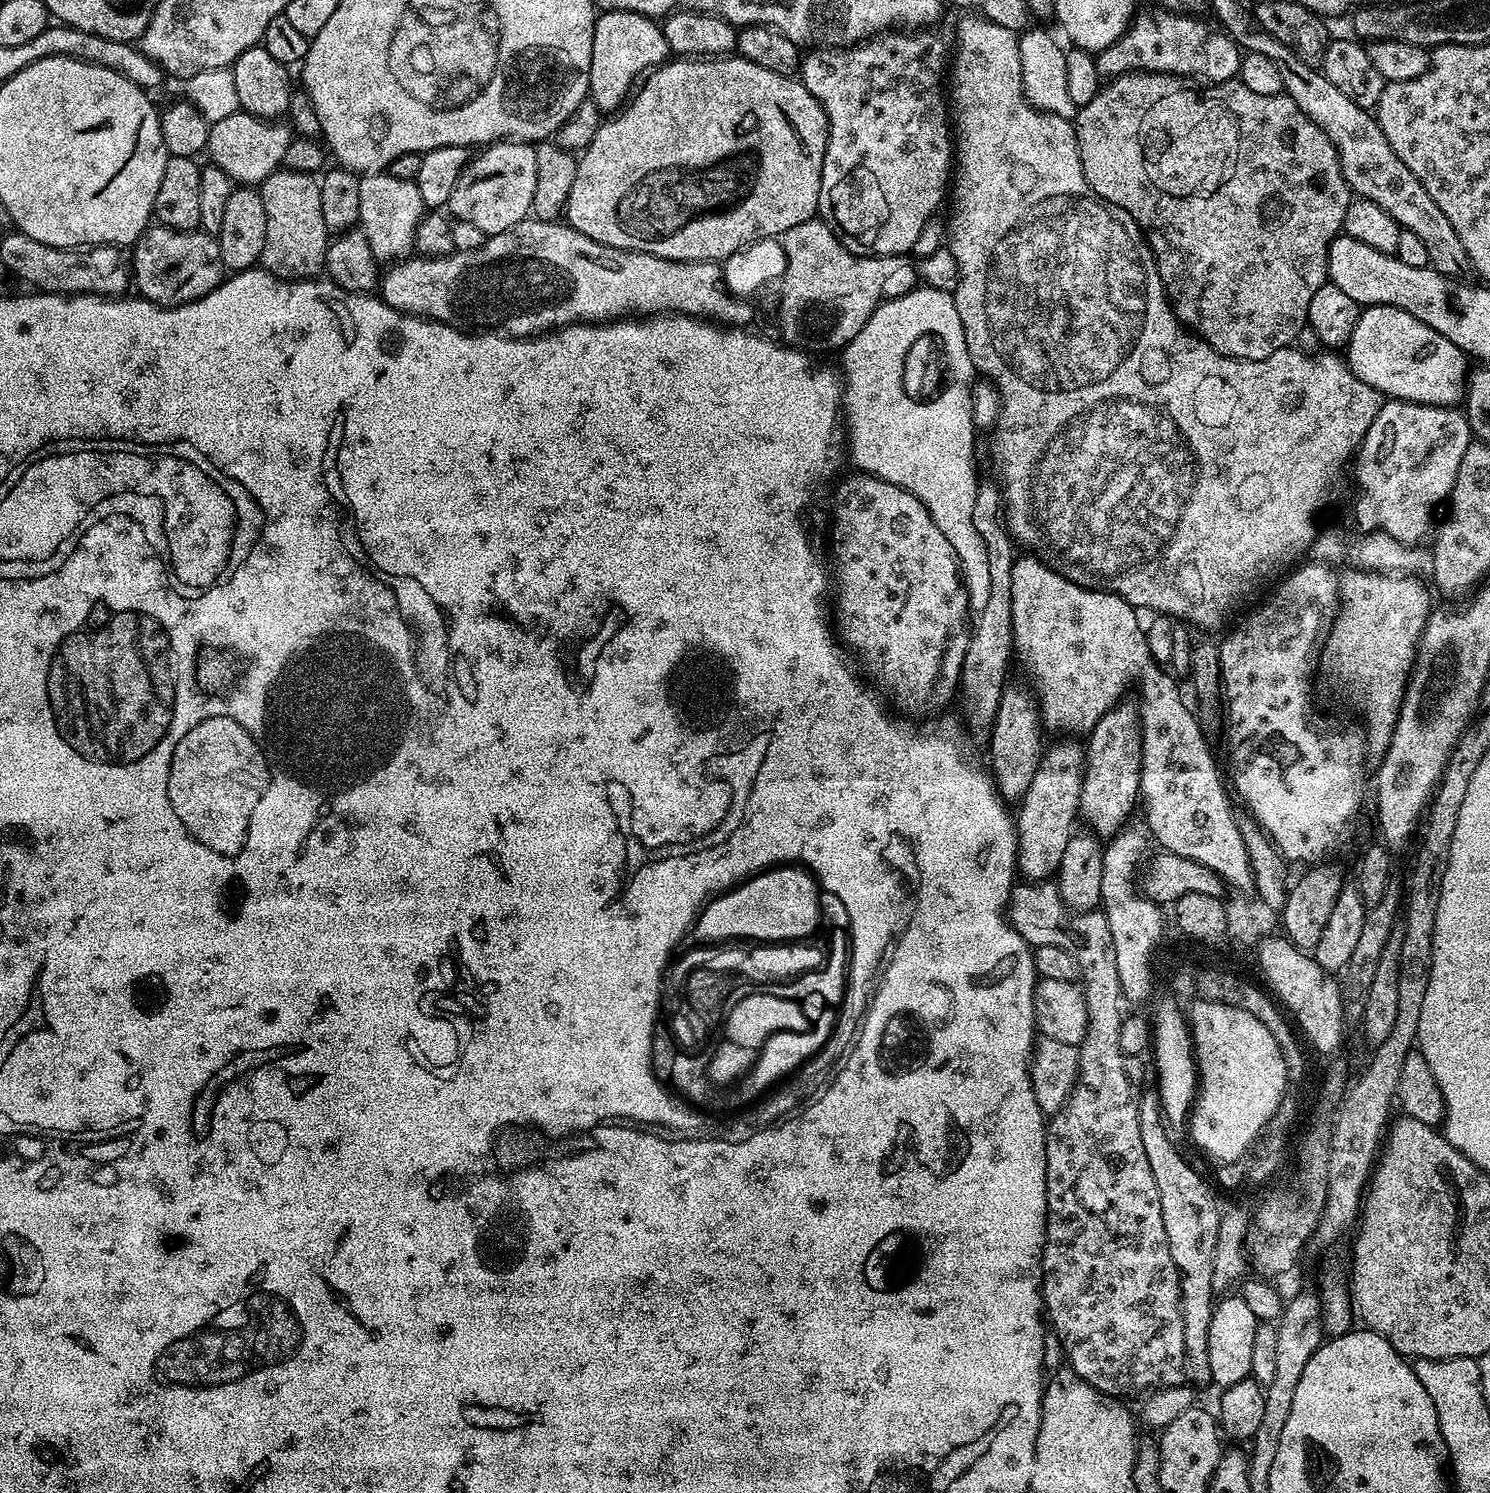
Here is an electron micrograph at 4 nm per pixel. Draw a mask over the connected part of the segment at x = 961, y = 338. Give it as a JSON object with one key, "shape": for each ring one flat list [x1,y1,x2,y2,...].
{"shape":[[917,286,901,296,895,296,892,300,886,300,873,310,866,326,858,330,847,346,842,349,844,356,844,368,842,367,842,412,846,417,846,440,852,443,852,460,857,464,861,473,876,476,879,480,890,482,894,486,904,488,910,494,914,494,926,506,930,518,946,534,946,542,954,550,957,560,960,561,960,579,964,582,964,589,968,591,968,607,973,613,978,614,982,606,990,599,990,561,986,554,986,542,982,542,982,534,978,534,978,526,974,522,974,502,976,501,976,435,978,429,972,417,972,390,974,387,974,369,972,359,966,346,966,334,962,326,962,318,958,318,958,306,953,293,943,292,937,288]]}

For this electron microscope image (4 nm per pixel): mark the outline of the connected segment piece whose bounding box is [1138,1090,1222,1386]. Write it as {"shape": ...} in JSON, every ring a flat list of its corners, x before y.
{"shape":[[1144,1090,1140,1093,1140,1101,1138,1102,1138,1127,1142,1129,1142,1147,1146,1149,1146,1159,1150,1162,1150,1170,1154,1170,1154,1182,1158,1182,1158,1194,1162,1198,1162,1222,1166,1226,1166,1238,1168,1239,1168,1245,1170,1246,1170,1258,1174,1258,1177,1268,1180,1269,1180,1309,1182,1310,1182,1338,1184,1339,1184,1370,1187,1379,1191,1381,1193,1385,1206,1384,1206,1386,1212,1384,1212,1375,1210,1374,1210,1354,1208,1353,1208,1323,1212,1317,1212,1310,1214,1307,1214,1297,1211,1292,1211,1279,1213,1277,1214,1269,1214,1250,1215,1242,1218,1240,1219,1222,1222,1215,1221,1209,1216,1209,1216,1204,1212,1201,1212,1192,1204,1185,1205,1177,1198,1173,1195,1173,1192,1169,1191,1163,1186,1159,1182,1153,1176,1149,1177,1141,1169,1135,1168,1129,1165,1125,1164,1115,1160,1109,1160,1095,1156,1090]]}

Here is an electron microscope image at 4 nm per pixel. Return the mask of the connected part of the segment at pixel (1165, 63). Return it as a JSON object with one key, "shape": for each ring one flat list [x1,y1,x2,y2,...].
{"shape":[[1153,6,1153,8,1141,7,1133,16,1132,23,1128,25,1127,30,1122,34,1120,41,1117,44,1112,44,1106,50,1095,53,1097,70,1104,78,1124,76,1127,72,1165,72,1171,76,1185,78,1205,76,1206,79,1212,80,1208,82,1213,85,1227,85,1239,77,1242,49,1223,31,1215,30,1216,32,1212,32,1213,25,1209,24,1203,24,1200,18,1192,14,1169,12,1167,8,1159,6]]}

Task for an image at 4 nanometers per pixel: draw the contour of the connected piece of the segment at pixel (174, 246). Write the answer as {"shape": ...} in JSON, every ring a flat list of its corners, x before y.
{"shape":[[152,226,148,231,136,241,131,249,130,255,130,276,143,299,154,302,163,308,173,308,183,304,193,304,195,300,200,300,210,290,214,290,225,279,226,269,220,263,220,241,217,237,209,236,203,230,193,230,191,232,180,232,176,228,167,226]]}

